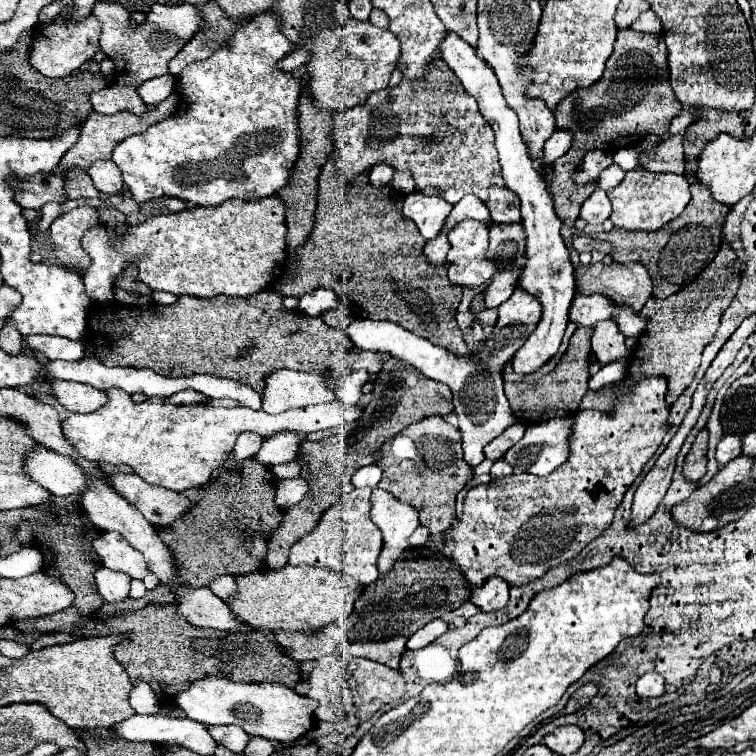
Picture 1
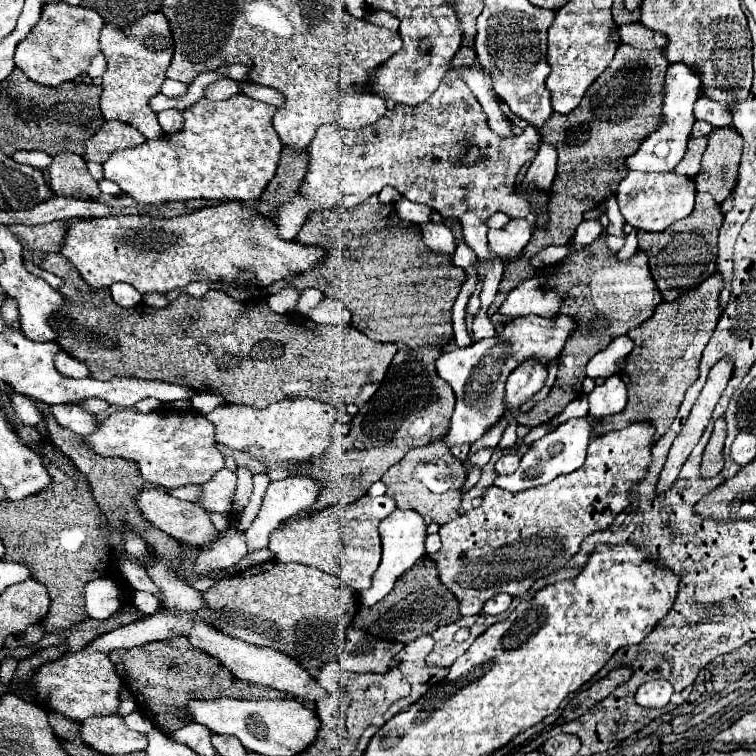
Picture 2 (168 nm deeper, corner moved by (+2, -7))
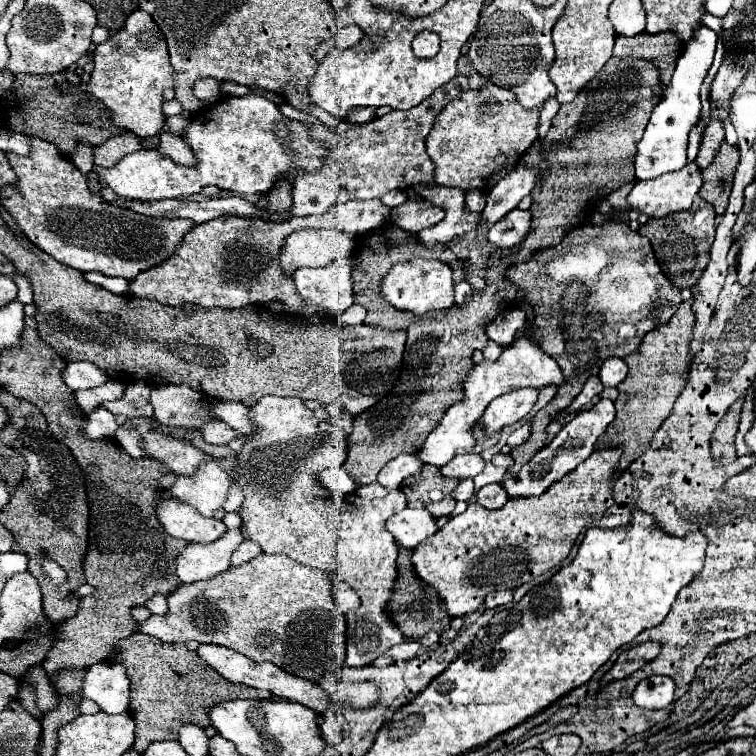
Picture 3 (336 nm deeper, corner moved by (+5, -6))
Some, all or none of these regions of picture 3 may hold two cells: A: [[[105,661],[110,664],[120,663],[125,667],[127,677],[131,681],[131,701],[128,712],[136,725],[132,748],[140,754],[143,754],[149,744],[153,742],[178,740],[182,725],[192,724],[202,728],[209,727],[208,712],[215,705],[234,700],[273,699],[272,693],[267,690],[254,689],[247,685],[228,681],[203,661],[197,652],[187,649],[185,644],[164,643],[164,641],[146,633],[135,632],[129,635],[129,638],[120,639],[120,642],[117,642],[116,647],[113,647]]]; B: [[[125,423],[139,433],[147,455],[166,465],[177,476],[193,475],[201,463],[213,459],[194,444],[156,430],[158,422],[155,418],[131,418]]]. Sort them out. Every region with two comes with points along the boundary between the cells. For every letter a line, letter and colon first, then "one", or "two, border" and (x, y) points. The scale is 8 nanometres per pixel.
A: one
B: one

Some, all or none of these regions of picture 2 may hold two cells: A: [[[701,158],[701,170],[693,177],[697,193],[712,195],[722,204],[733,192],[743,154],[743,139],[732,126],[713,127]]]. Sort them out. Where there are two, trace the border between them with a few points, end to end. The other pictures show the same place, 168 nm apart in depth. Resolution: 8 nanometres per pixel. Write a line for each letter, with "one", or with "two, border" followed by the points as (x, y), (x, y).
A: one

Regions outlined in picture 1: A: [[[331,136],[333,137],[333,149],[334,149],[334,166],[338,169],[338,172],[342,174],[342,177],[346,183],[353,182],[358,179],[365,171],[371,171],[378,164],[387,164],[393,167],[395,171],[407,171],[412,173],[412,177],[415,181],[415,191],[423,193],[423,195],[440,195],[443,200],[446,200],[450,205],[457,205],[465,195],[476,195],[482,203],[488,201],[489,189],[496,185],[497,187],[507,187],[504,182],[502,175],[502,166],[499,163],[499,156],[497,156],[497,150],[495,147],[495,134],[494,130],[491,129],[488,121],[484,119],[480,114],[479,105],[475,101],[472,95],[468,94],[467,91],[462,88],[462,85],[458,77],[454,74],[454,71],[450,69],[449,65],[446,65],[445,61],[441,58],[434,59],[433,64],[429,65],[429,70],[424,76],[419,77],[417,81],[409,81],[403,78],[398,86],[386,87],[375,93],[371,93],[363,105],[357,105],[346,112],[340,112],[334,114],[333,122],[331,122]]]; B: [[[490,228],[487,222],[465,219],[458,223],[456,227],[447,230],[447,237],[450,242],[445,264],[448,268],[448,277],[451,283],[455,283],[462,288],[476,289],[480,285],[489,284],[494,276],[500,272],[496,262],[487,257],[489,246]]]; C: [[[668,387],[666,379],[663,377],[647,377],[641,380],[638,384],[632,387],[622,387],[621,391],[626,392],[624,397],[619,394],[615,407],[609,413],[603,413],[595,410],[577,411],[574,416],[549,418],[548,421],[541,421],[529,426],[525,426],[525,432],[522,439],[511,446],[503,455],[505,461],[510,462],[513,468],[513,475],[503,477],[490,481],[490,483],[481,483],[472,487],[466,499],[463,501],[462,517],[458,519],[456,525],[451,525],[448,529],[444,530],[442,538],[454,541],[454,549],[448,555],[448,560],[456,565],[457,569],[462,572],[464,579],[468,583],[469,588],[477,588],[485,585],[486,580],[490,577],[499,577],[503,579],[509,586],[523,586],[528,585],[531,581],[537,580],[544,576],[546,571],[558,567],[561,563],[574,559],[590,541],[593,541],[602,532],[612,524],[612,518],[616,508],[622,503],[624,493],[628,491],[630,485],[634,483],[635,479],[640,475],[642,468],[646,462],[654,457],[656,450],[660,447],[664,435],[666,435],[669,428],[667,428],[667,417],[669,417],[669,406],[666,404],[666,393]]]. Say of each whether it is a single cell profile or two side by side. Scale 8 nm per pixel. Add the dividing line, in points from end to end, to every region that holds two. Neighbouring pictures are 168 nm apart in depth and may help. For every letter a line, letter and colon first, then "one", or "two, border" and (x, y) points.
A: one
B: one
C: two, border (573, 416), (569, 454), (561, 464), (545, 475), (513, 474)

